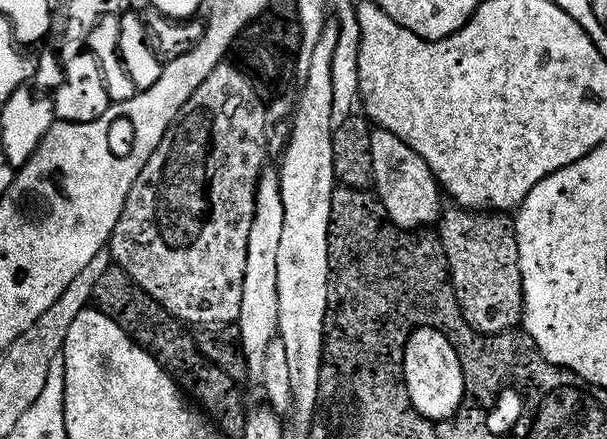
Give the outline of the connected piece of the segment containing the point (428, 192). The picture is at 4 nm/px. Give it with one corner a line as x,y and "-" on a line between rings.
382,130
372,131
371,157
373,158
373,188
387,216
399,228
427,230
438,225
445,207
445,196
431,168
397,134

